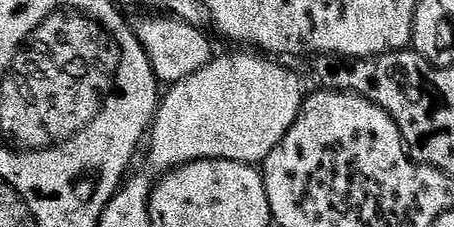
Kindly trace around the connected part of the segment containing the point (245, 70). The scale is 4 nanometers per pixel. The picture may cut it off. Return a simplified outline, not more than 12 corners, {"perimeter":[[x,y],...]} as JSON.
{"perimeter":[[218,54],[172,84],[147,135],[168,173],[250,165],[287,137],[301,79]]}

